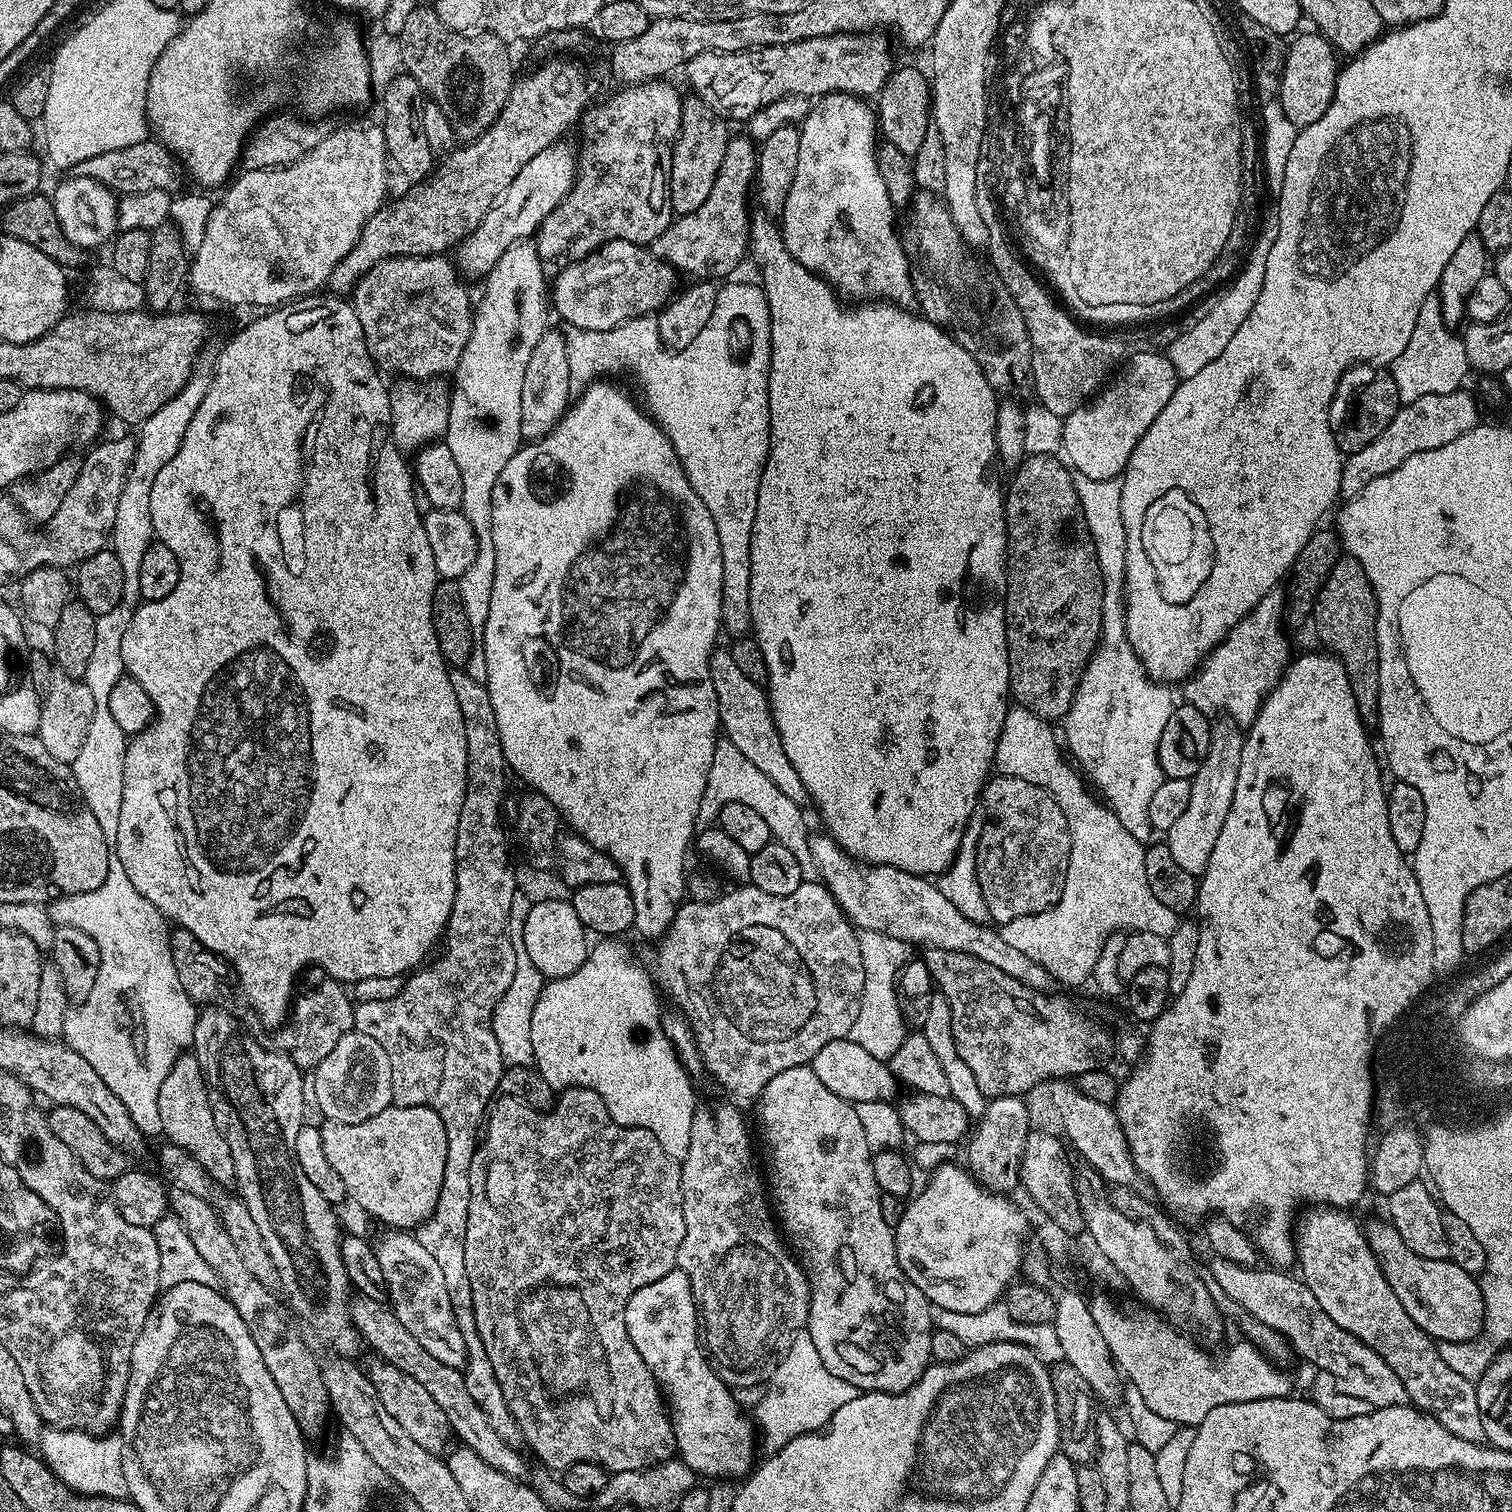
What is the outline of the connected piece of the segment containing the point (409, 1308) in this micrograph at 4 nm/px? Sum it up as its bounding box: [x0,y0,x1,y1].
[374,1230,468,1369]

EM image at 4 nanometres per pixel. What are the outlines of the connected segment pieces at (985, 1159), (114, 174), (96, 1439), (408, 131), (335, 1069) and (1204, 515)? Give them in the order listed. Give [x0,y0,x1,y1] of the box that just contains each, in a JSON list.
[[966,1095,1033,1194],[74,138,182,196],[38,1427,128,1500],[382,74,434,182],[310,1030,393,1124],[1142,484,1216,606]]

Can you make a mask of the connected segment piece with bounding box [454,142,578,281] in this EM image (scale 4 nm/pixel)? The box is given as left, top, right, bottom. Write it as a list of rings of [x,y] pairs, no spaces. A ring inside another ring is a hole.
[[[564,143],[551,144],[546,150],[534,154],[534,158],[530,158],[530,162],[518,170],[514,182],[506,186],[502,198],[490,206],[477,228],[459,245],[460,253],[454,256],[454,263],[461,277],[479,281],[487,276],[494,262],[498,262],[498,258],[502,258],[510,246],[535,237],[546,214],[550,214],[550,210],[554,210],[554,206],[566,198],[572,183],[576,181],[578,152],[575,147]]]

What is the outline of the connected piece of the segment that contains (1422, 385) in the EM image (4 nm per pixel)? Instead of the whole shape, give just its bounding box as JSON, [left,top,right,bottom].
[1390,294,1470,404]

